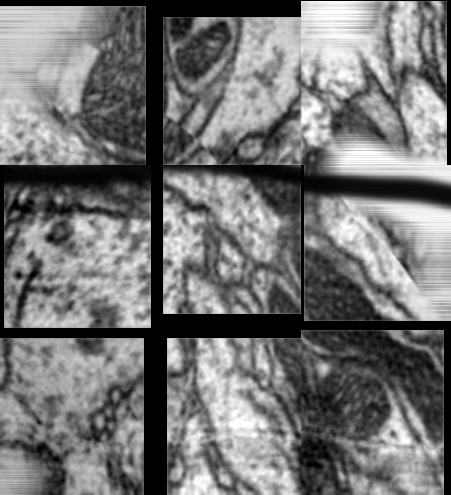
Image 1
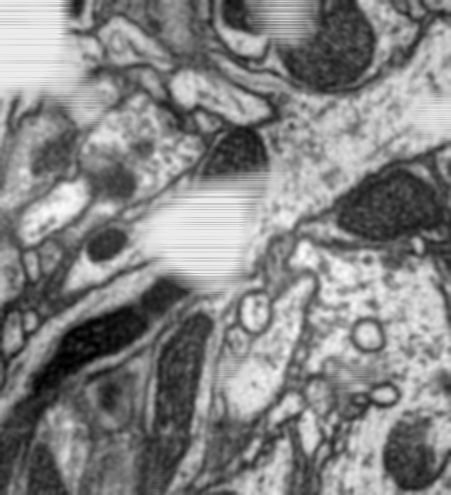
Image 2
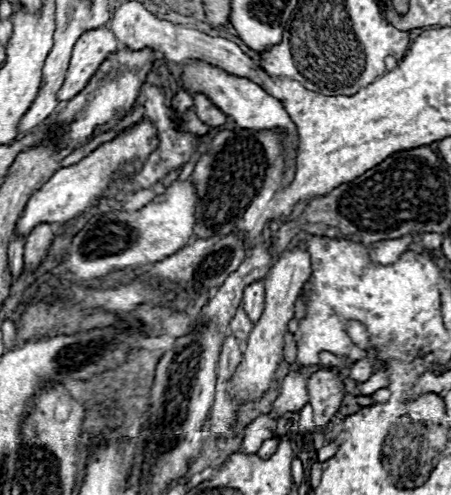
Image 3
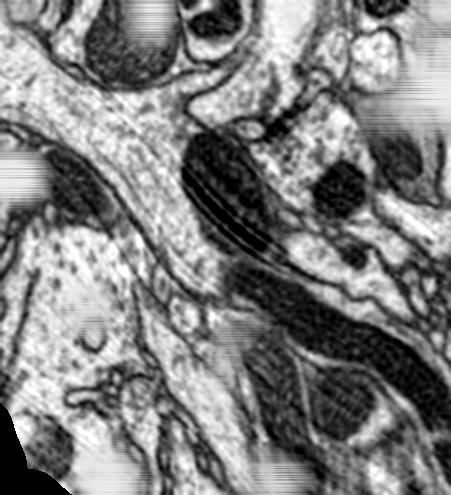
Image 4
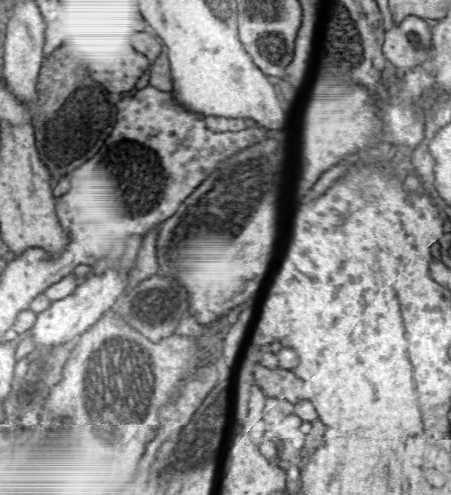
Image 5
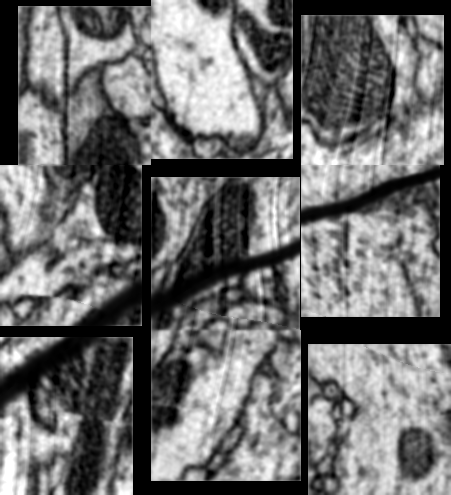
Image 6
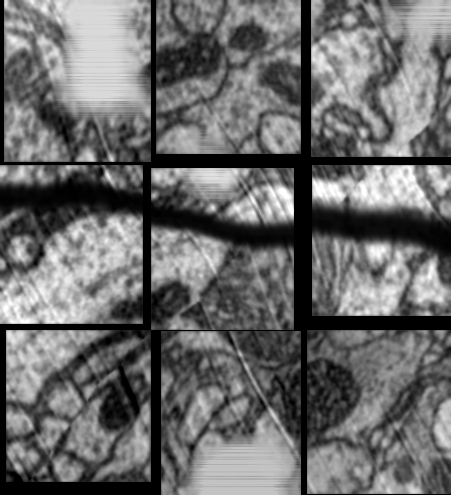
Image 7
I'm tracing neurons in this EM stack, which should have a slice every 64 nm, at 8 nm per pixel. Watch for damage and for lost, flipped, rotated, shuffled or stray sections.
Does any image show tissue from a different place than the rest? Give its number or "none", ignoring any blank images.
7

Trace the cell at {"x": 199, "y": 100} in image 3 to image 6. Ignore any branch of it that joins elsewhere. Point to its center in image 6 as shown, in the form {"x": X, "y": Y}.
{"x": 211, "y": 148}

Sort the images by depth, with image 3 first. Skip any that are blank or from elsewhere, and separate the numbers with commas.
3, 2, 4, 1, 6, 5

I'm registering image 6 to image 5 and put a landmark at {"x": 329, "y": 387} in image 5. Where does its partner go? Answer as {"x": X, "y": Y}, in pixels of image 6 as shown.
{"x": 347, "y": 369}

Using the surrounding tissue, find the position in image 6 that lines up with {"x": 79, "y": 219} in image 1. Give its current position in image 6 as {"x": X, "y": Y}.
{"x": 380, "y": 225}

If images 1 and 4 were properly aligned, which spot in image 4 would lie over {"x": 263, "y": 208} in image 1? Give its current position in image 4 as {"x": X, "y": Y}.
{"x": 222, "y": 257}

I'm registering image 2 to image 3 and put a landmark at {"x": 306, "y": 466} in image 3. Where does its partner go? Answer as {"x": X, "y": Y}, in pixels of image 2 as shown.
{"x": 309, "y": 465}

